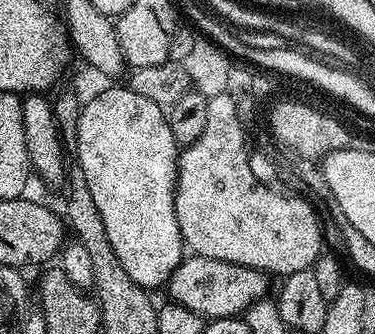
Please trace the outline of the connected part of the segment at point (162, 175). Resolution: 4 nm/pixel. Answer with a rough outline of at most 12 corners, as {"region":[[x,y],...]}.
{"region":[[126,85],[80,109],[75,162],[122,269],[185,258],[178,144]]}

